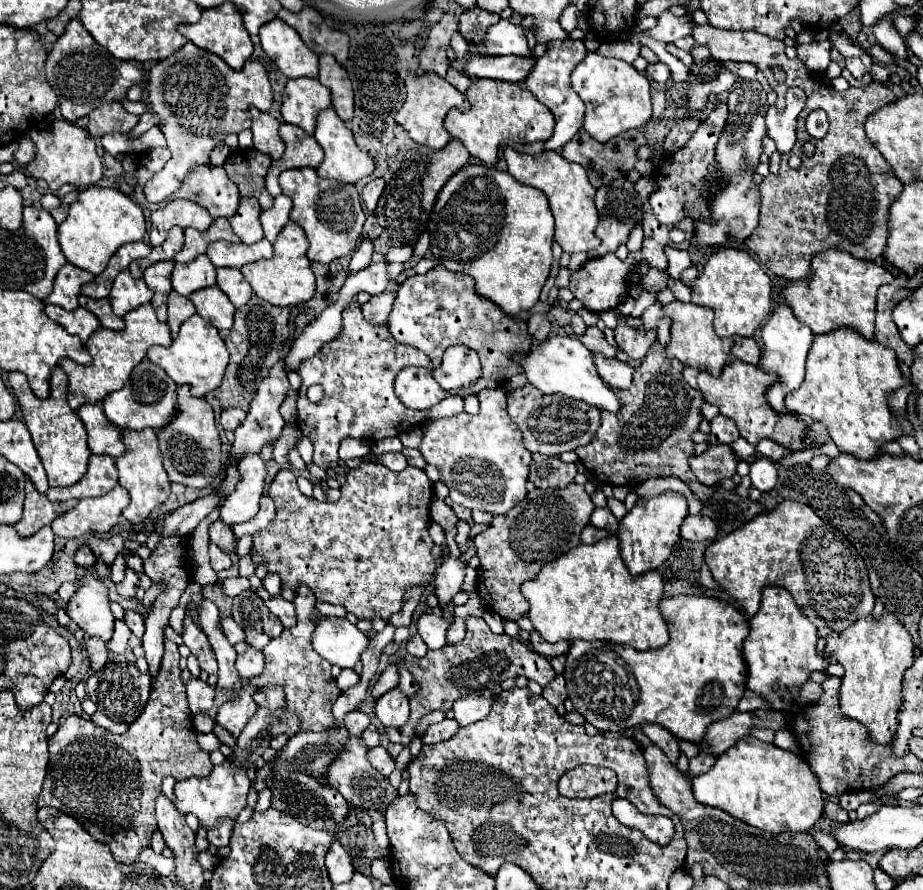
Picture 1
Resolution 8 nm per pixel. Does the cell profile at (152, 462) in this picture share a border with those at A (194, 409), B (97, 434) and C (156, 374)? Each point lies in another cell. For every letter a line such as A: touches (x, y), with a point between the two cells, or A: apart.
A: touches (162, 457)
B: touches (123, 444)
C: touches (139, 429)

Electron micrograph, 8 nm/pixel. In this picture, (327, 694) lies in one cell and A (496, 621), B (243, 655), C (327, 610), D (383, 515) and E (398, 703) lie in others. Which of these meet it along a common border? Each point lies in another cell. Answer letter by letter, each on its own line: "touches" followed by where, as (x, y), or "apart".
A: apart
B: touches (263, 667)
C: touches (316, 608)
D: touches (308, 589)
E: apart

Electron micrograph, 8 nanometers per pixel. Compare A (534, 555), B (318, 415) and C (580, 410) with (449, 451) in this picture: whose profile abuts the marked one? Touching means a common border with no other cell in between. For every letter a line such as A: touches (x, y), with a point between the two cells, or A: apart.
A: touches (512, 507)
B: touches (445, 417)
C: touches (516, 425)

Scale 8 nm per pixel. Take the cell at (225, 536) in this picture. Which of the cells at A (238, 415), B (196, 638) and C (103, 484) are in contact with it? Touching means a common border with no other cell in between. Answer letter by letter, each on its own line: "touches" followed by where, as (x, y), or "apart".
A: apart
B: apart
C: apart

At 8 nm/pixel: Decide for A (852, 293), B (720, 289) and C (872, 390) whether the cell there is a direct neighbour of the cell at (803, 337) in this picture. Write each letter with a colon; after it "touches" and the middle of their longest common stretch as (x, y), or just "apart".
A: touches (798, 319)
B: touches (767, 317)
C: touches (802, 380)

